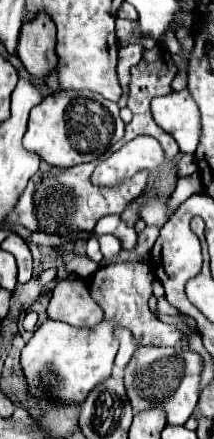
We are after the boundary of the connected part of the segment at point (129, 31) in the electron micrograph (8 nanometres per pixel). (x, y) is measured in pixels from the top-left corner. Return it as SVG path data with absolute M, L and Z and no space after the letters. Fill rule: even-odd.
M117 18L116 37L118 43L121 46L127 46L128 44L137 43L142 45L145 49L153 48L153 46L157 44L156 41L152 40L152 38L138 38L133 32L136 26L137 26L136 21Z

